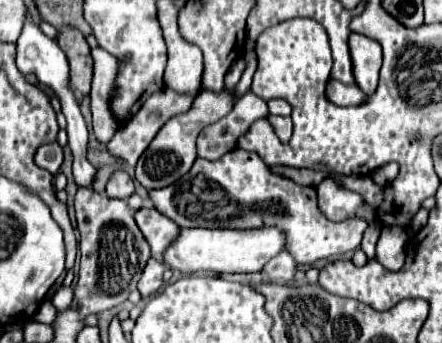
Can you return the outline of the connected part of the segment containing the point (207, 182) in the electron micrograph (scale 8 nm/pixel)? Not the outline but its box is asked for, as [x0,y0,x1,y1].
[148,149,366,265]

